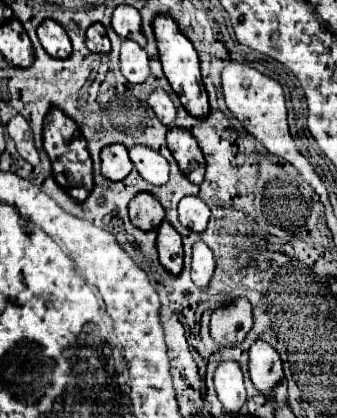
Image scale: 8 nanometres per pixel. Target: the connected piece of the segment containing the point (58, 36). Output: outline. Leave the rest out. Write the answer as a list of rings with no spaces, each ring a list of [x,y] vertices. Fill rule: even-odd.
[[[44,20],[38,26],[38,38],[52,58],[68,58],[72,54],[72,44],[66,30],[54,20]]]

